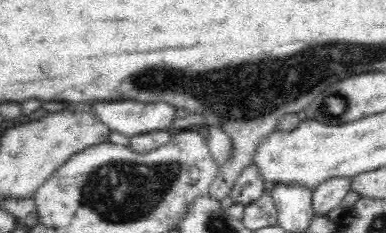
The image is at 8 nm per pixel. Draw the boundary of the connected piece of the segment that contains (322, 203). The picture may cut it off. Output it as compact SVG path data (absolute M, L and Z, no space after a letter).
M332 178L320 183L312 190L310 205L312 215L328 215L332 210L338 209L344 196L350 191L350 179Z

